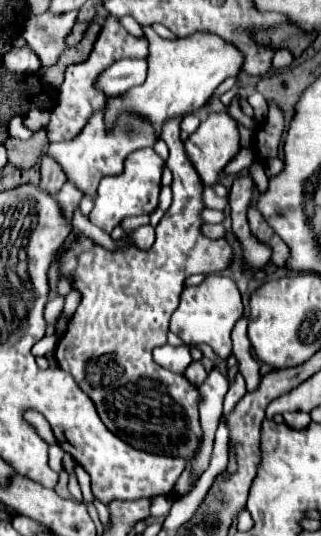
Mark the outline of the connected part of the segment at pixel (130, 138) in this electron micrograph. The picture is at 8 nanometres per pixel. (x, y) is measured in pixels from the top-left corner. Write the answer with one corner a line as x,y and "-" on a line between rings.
106,106
102,110
92,112
92,116
88,118
88,124
80,130
78,136
66,142
54,142
48,148
48,154
62,164
68,180
74,182
88,196
96,196
98,182
104,176
122,174
124,160
128,158
128,154
146,146
154,146
156,140
160,140
160,136
154,134
154,130
150,130
150,124
142,122
142,118
118,118
118,122
114,122
114,126
106,130
104,112
106,112

